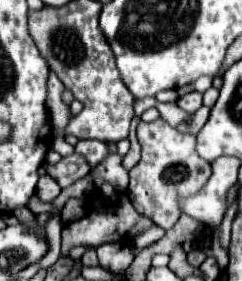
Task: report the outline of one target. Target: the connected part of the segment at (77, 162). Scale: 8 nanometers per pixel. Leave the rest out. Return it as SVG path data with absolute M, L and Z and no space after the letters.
M76 152L70 154L70 156L64 156L58 164L44 162L44 168L46 168L46 174L52 176L60 184L60 188L74 184L76 180L84 178L90 172L88 160L82 154L76 154Z

